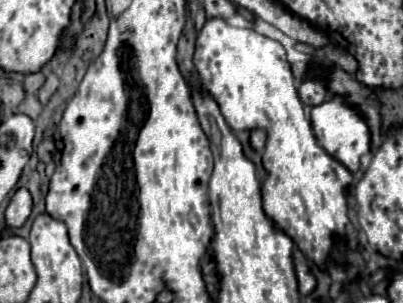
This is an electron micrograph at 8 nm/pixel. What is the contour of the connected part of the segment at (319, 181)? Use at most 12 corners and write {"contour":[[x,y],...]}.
{"contour":[[207,18],[195,72],[267,130],[265,214],[325,268],[359,250],[353,174],[317,142],[283,44]]}

